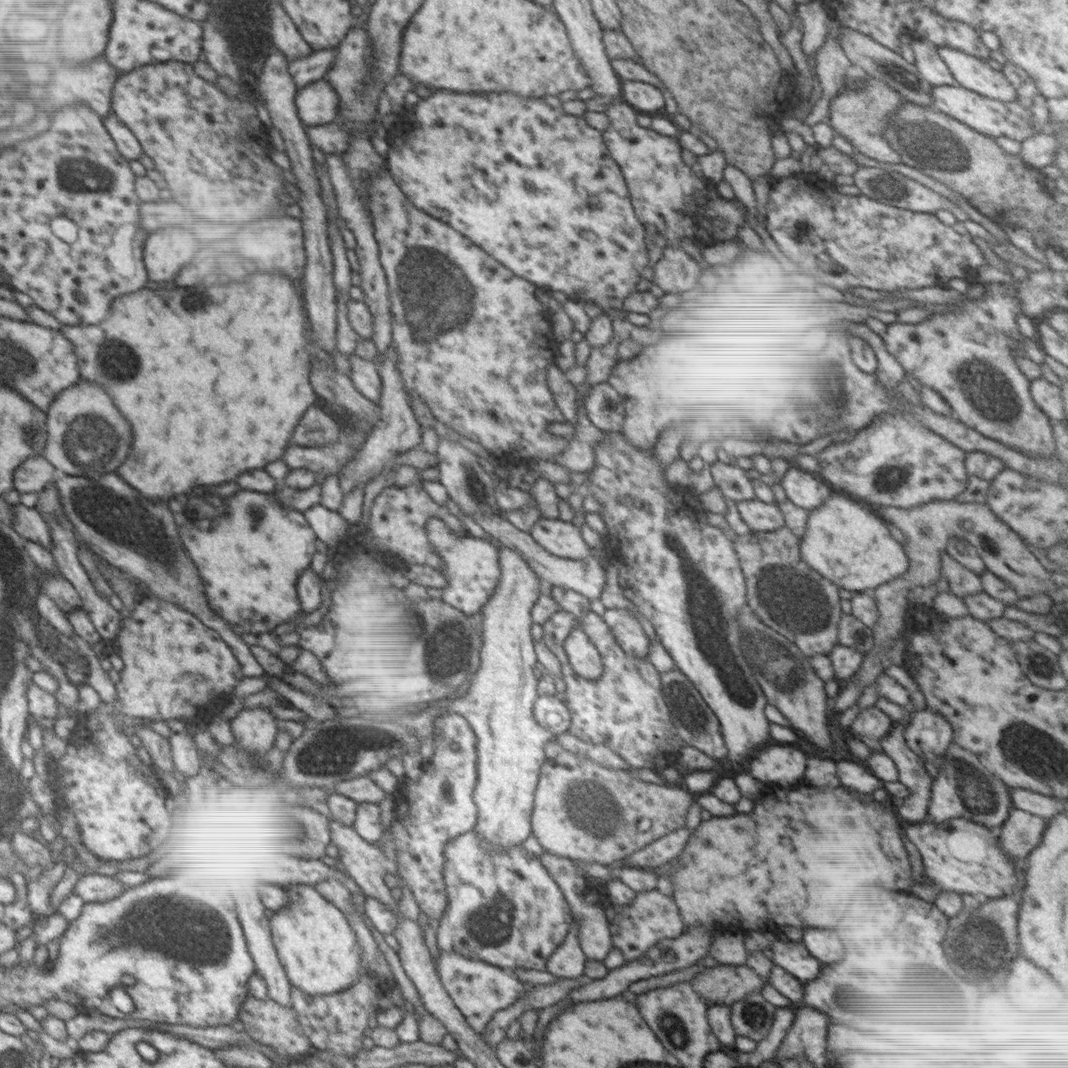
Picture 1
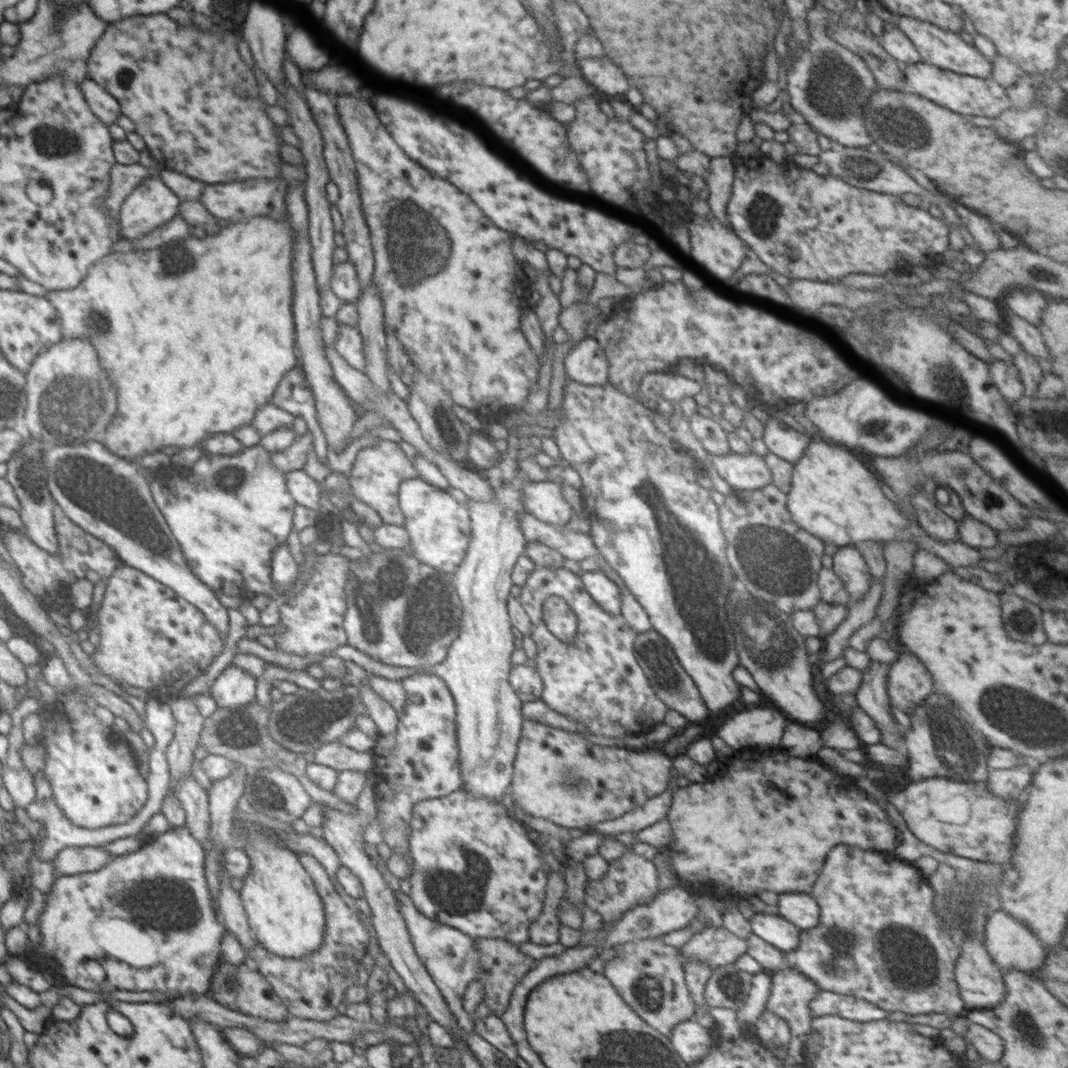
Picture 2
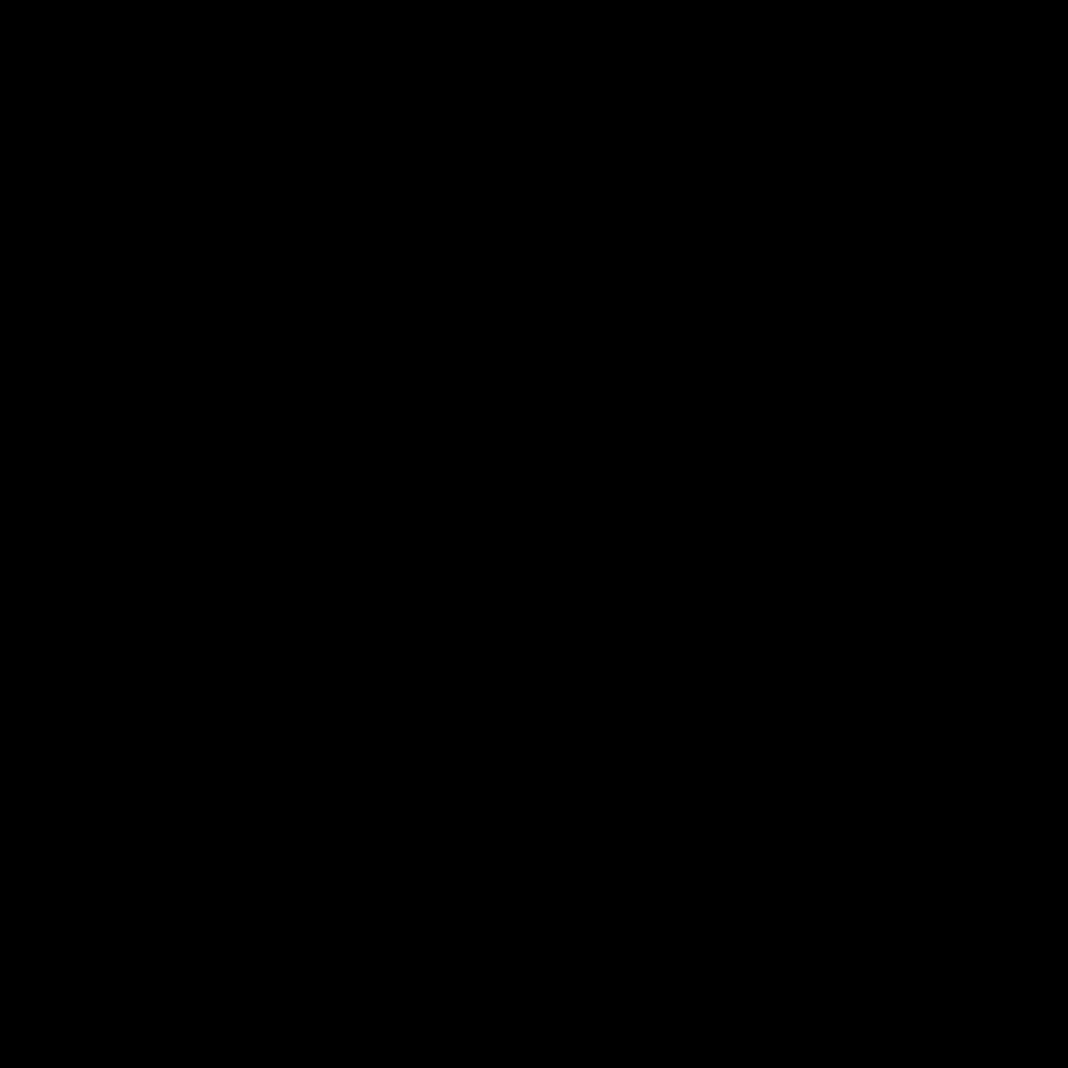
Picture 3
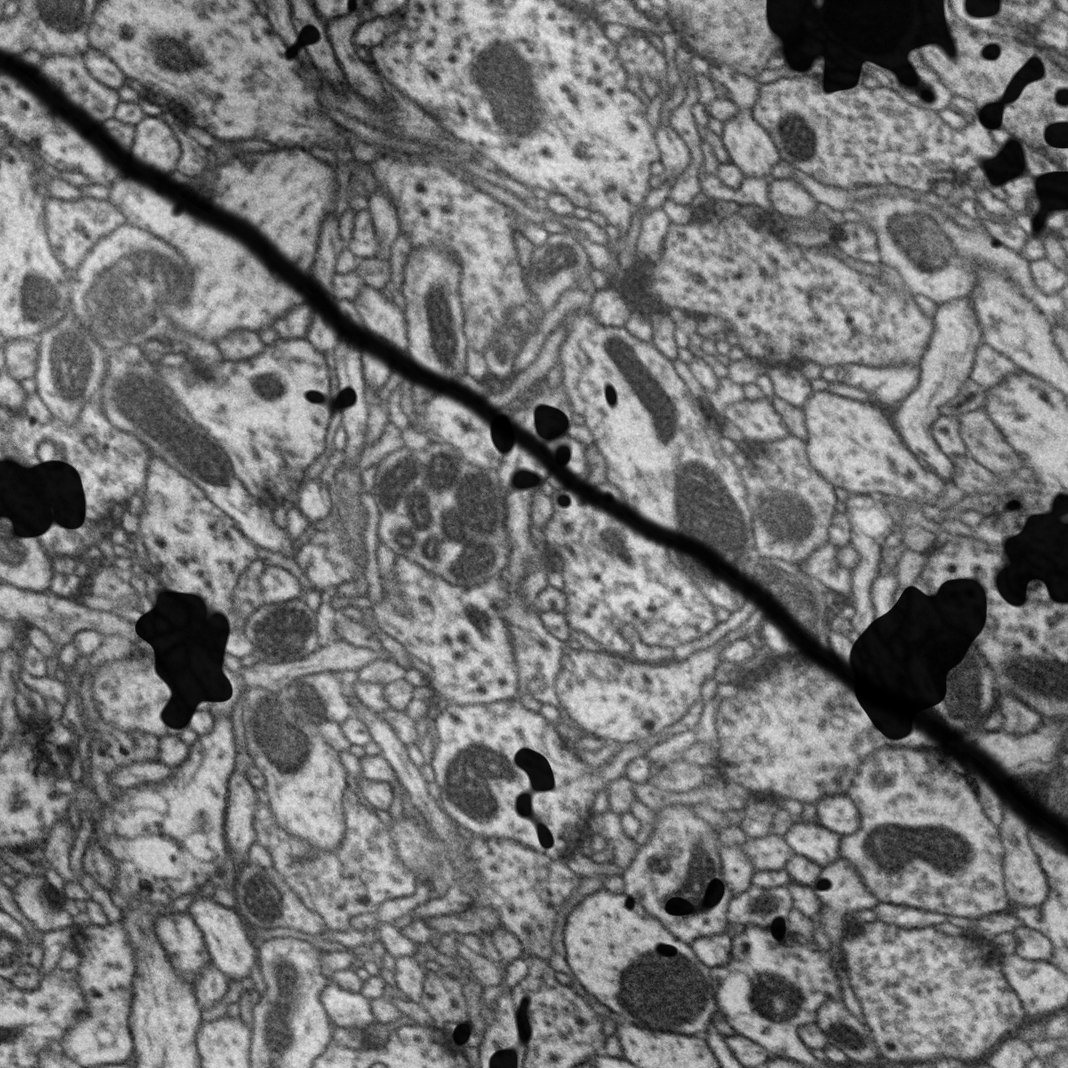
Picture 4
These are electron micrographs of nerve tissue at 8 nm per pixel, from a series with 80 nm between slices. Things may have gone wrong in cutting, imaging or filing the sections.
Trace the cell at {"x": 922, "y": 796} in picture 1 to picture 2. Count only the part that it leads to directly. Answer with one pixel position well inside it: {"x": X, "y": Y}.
{"x": 872, "y": 697}

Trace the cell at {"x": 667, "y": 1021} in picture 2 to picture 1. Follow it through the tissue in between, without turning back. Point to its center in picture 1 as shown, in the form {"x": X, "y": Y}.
{"x": 677, "y": 1015}

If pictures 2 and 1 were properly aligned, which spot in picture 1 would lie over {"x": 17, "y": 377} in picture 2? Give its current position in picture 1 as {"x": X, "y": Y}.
{"x": 41, "y": 409}

